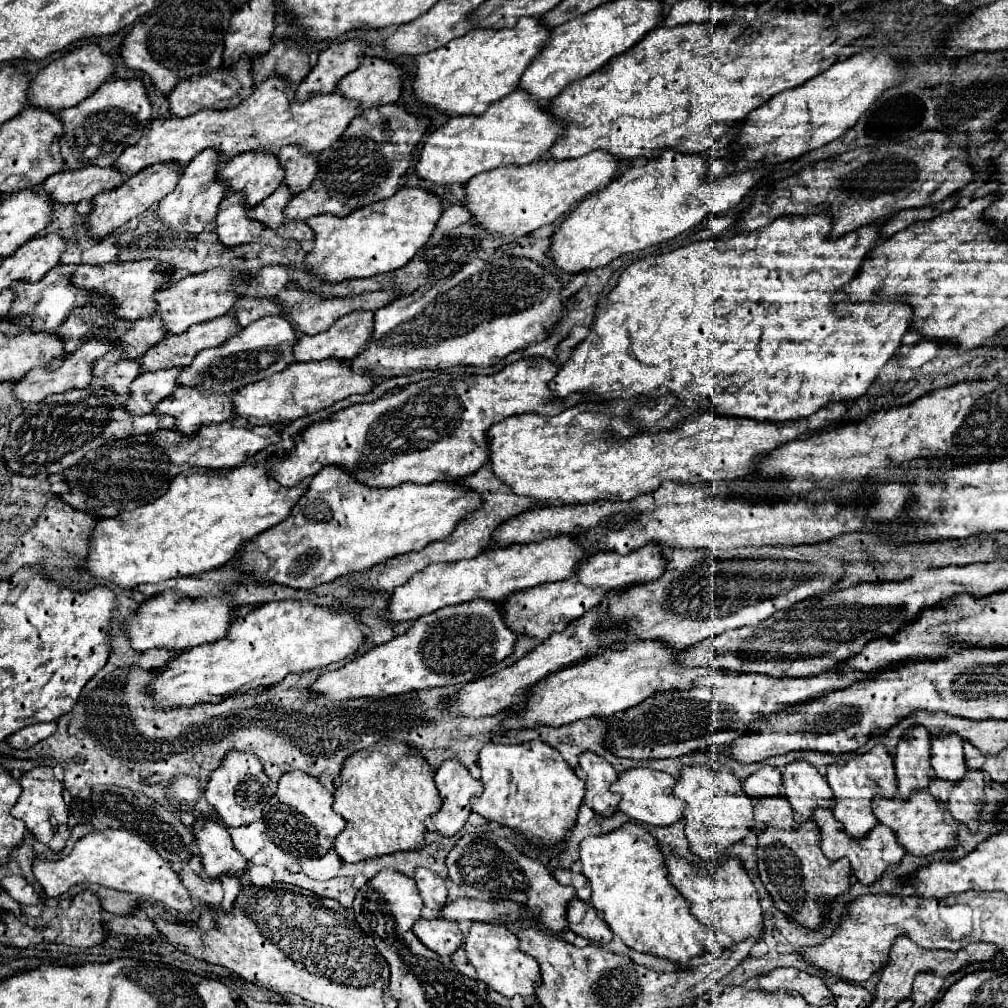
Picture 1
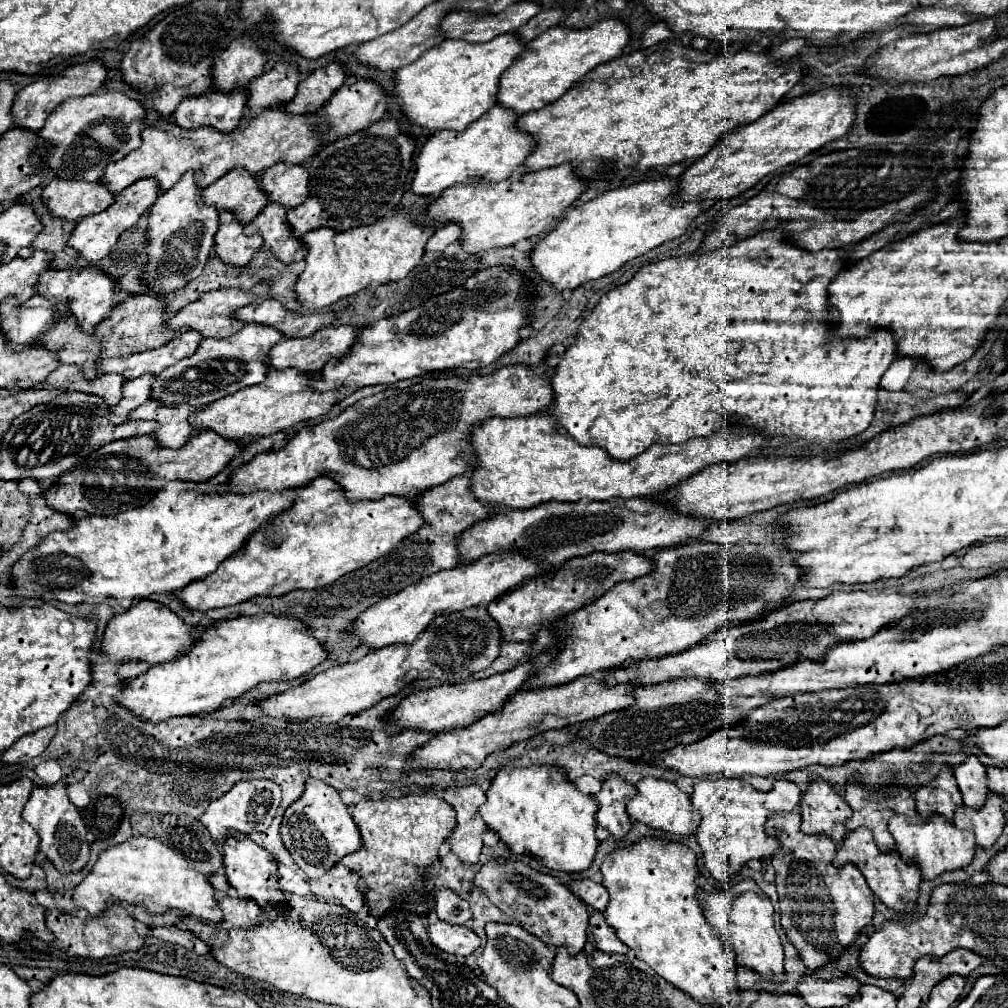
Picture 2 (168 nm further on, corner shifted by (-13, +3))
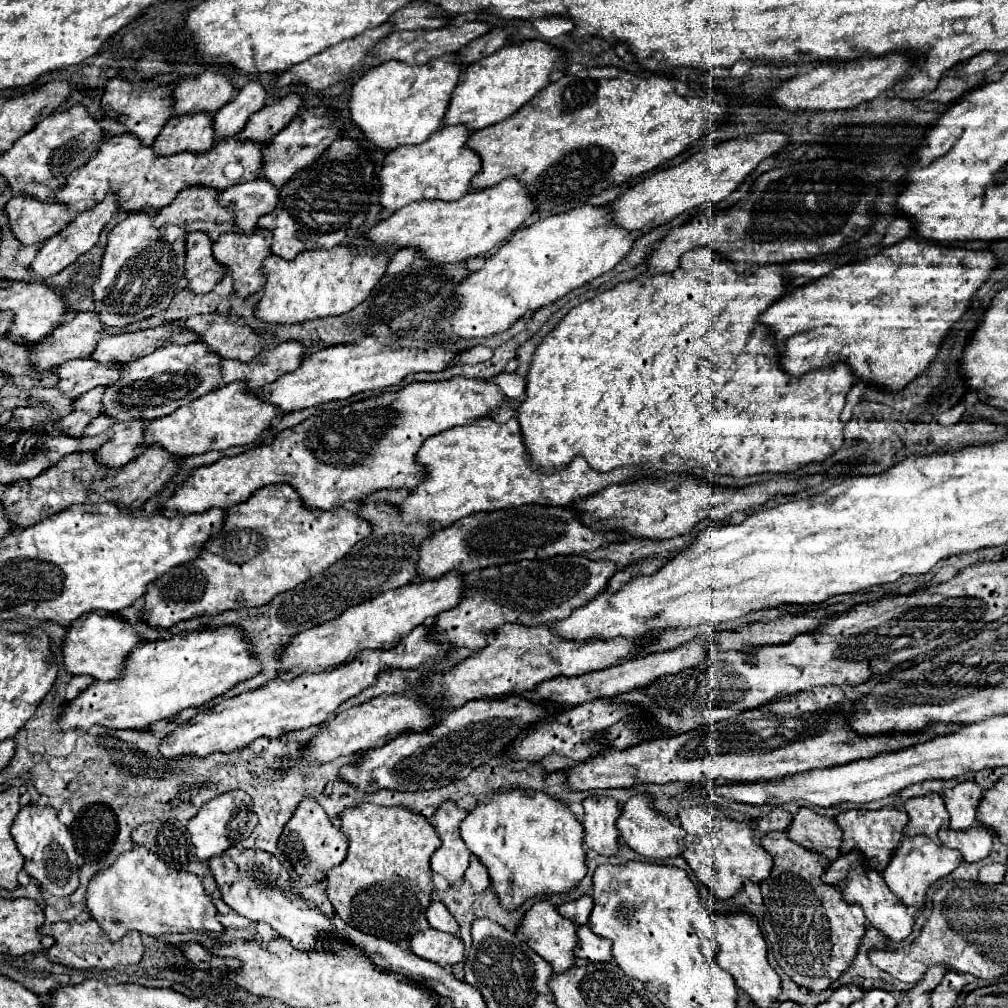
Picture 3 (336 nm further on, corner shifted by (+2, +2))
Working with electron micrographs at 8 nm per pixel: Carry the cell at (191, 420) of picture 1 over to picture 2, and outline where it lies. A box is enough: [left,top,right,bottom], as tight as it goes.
[129,400,199,448]

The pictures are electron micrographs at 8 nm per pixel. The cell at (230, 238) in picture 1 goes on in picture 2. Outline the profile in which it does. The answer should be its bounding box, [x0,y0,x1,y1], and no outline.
[215,210,263,266]

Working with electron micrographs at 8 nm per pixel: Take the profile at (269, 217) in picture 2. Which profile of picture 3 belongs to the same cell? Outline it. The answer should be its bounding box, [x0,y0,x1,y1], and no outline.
[212,229,272,299]

